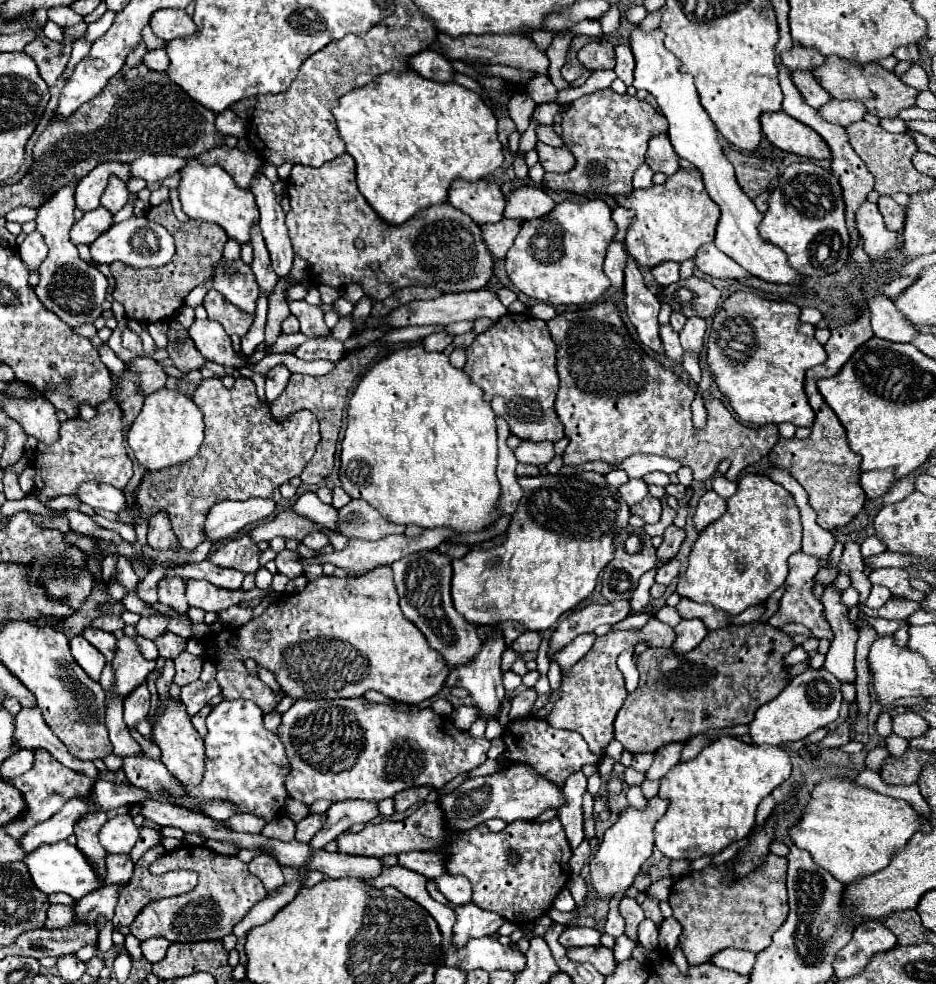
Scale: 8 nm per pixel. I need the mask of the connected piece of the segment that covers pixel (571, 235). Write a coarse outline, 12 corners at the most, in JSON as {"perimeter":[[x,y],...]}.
{"perimeter":[[601,198],[523,222],[511,282],[547,304],[593,304],[617,226]]}

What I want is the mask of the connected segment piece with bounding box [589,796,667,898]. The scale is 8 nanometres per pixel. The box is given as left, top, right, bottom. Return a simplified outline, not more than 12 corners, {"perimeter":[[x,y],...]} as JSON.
{"perimeter":[[667,800],[627,806],[589,862],[601,898],[625,896]]}

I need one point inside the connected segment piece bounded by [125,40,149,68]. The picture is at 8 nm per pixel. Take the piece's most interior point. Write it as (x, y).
(135, 57)

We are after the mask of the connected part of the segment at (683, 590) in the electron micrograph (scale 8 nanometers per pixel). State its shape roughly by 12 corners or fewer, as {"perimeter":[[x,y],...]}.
{"perimeter":[[745,474],[677,594],[735,616],[801,550],[793,496]]}

